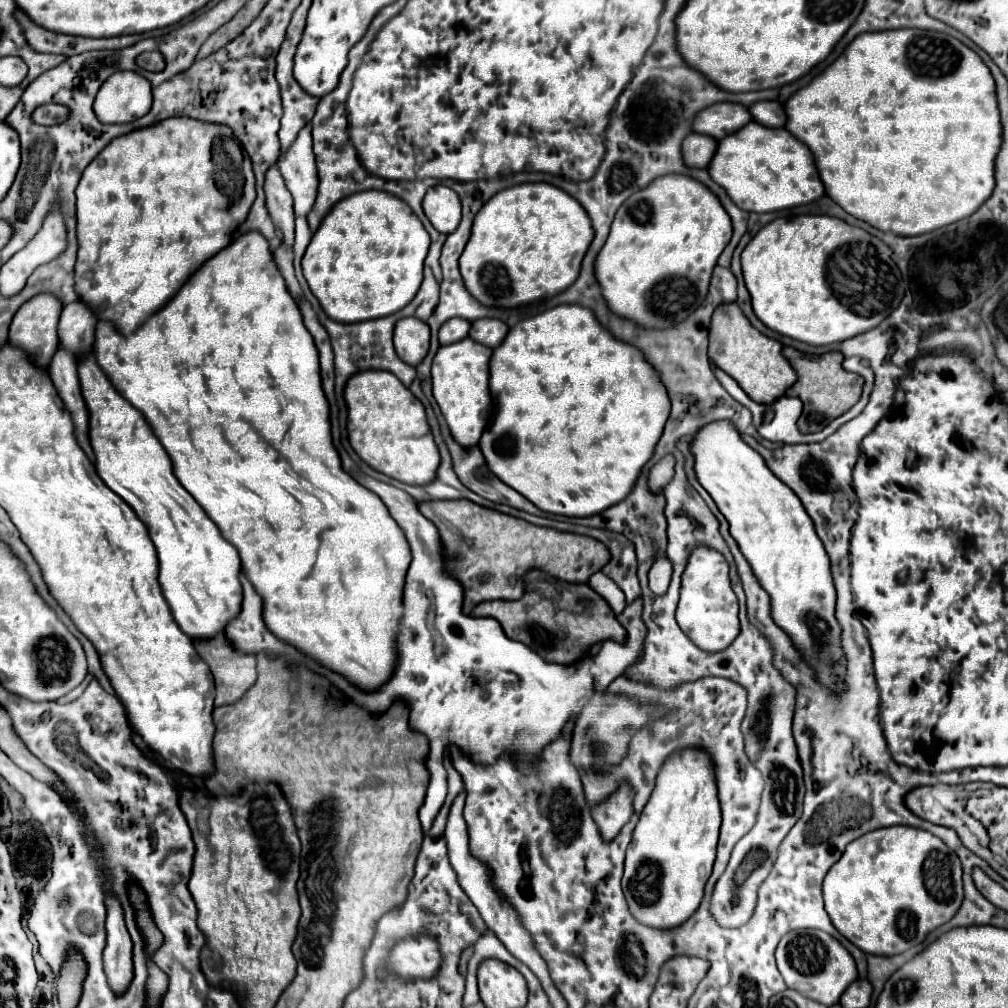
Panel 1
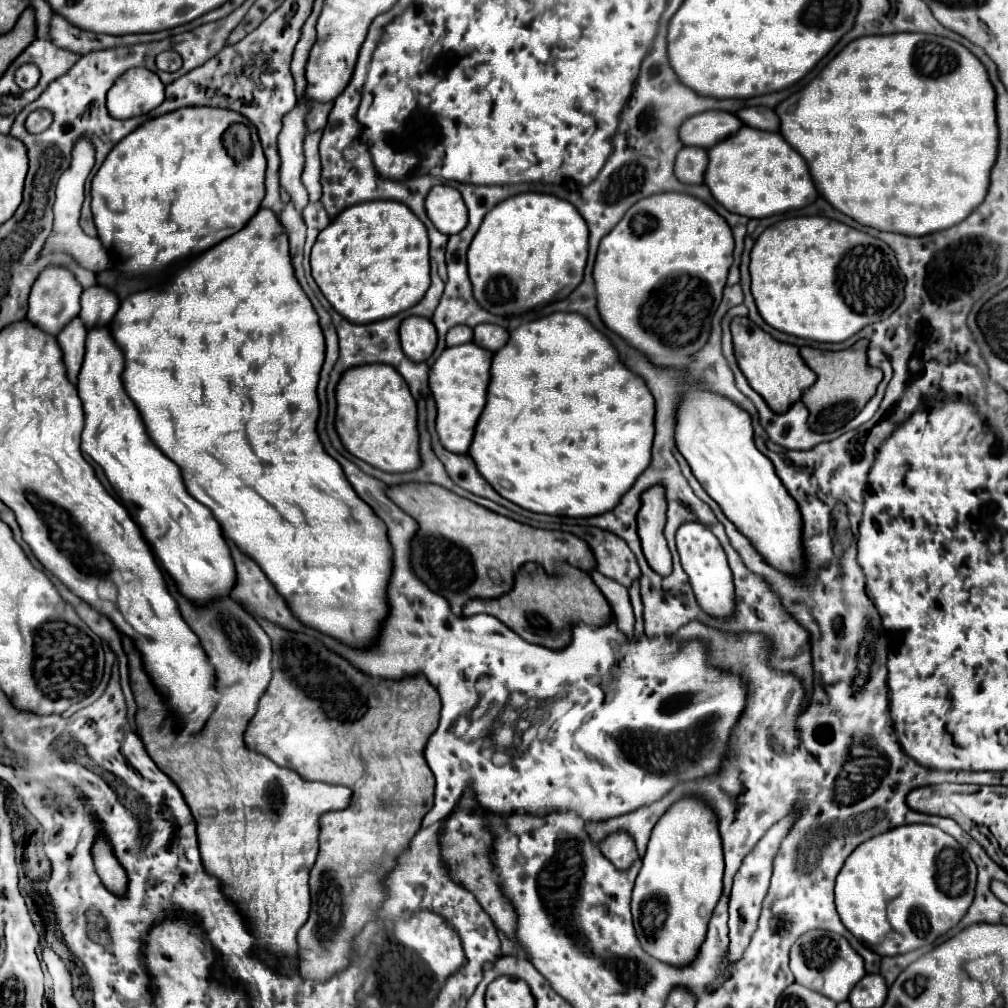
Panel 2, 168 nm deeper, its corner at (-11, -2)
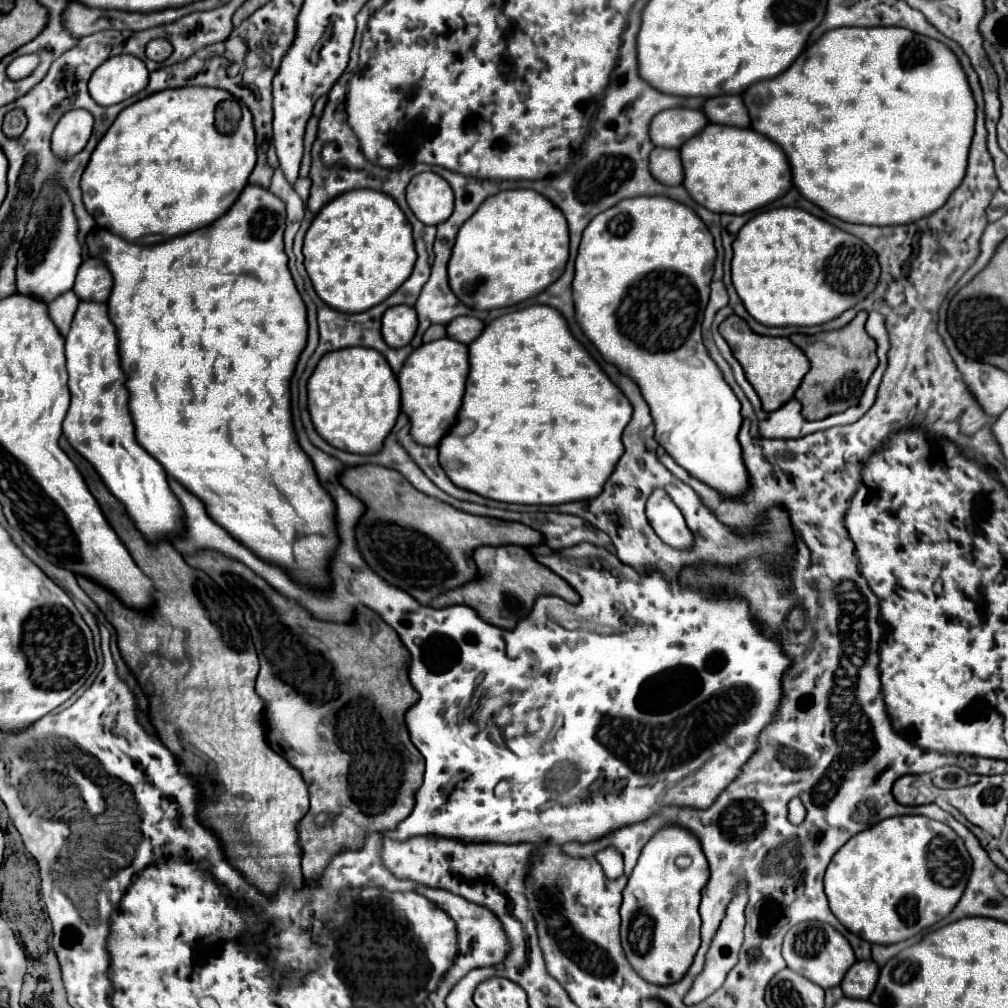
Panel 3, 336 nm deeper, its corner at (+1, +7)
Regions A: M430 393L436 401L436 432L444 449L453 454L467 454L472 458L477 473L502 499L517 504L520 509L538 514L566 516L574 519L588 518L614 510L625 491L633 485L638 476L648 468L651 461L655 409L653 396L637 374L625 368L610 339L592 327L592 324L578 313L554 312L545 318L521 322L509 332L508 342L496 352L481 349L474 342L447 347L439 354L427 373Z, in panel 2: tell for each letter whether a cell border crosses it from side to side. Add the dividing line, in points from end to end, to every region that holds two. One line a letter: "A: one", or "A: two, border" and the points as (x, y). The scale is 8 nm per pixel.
A: two, border (493, 353), (485, 402), (472, 431), (468, 452)

